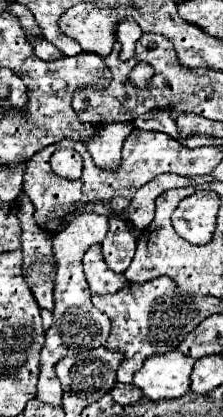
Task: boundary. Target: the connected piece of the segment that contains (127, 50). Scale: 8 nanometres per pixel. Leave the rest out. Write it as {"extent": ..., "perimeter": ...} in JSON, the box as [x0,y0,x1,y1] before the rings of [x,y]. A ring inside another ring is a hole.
{"extent":[117,21,143,59],"perimeter":[[[123,21],[119,23],[117,27],[117,41],[123,45],[121,47],[121,59],[131,59],[133,57],[133,51],[135,51],[135,43],[141,39],[143,31],[139,31],[139,25],[137,23],[131,23],[131,21]]]}

